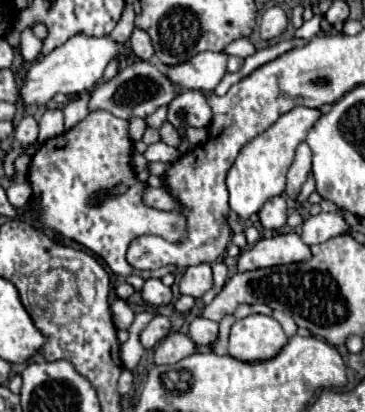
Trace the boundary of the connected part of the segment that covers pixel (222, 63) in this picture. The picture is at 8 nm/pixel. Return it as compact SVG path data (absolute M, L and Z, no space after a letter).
M204 51L188 59L188 63L178 63L176 67L166 67L164 75L176 83L180 89L214 91L226 73L226 55Z

